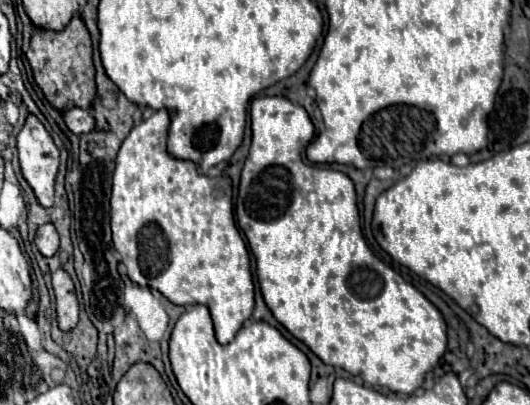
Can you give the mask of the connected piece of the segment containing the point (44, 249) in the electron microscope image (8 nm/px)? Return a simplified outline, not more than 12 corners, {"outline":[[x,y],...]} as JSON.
{"outline":[[49,222],[39,226],[35,244],[43,256],[59,248],[59,234]]}

